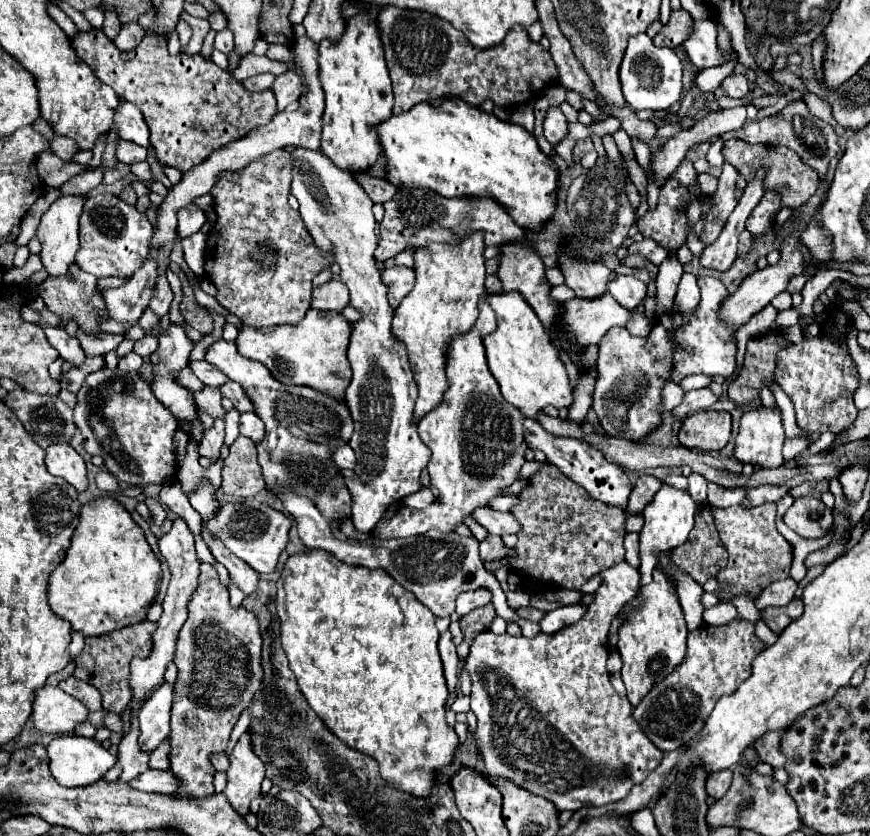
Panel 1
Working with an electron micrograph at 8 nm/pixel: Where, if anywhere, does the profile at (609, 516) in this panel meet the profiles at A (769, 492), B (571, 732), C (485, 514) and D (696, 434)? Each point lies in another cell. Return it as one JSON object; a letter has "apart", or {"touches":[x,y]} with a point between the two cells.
{"A":"apart","B":{"touches":[612,566]},"C":{"touches":[517,520]},"D":"apart"}

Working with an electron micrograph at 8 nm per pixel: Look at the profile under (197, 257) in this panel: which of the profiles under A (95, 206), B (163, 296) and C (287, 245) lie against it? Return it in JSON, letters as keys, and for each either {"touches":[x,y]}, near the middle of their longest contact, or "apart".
{"A":"apart","B":"apart","C":{"touches":[204,255]}}

